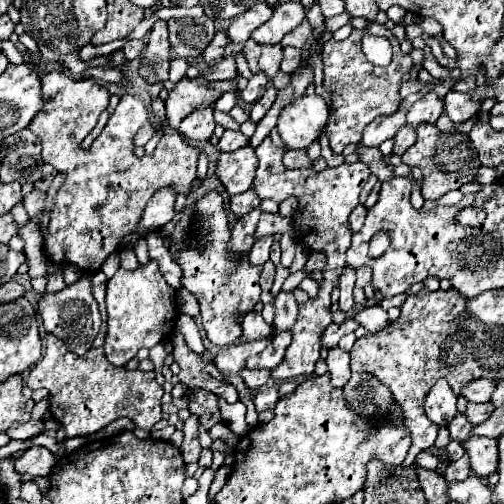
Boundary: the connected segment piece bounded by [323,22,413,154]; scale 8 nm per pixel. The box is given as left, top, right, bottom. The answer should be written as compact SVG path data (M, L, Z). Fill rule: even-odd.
M371 24L367 30L353 30L349 38L345 40L329 40L323 48L323 66L325 66L325 88L331 92L333 110L331 110L331 124L327 128L331 150L335 154L341 154L345 146L359 144L365 126L377 118L377 116L389 116L397 112L401 104L399 88L403 82L403 76L413 68L413 60L409 54L403 54L399 48L399 40L393 36L391 30L387 30L381 24ZM369 32L375 36L389 36L389 42L393 46L393 60L389 66L381 68L371 64L363 50L361 50L361 36Z

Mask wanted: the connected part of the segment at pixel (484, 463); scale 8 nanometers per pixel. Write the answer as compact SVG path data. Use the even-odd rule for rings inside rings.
M471 436L471 438L463 440L461 444L471 458L471 470L479 478L487 478L491 472L497 470L499 454L497 454L497 440L495 438Z

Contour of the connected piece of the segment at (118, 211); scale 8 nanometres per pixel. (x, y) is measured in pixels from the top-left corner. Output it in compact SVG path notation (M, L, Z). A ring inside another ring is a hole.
M123 96L115 112L109 116L103 132L95 138L91 150L81 150L75 158L75 166L69 168L69 164L63 164L61 154L57 158L57 172L65 174L63 186L57 190L53 206L49 210L49 234L45 236L45 256L51 264L67 266L67 262L83 272L97 272L103 262L113 254L121 250L121 238L125 238L131 232L139 232L139 220L145 210L147 200L161 188L173 186L177 194L191 194L193 180L197 178L197 160L199 160L199 148L193 148L179 132L164 134L152 155L137 157L133 154L133 136L141 124L147 122L147 108L141 100L135 96Z

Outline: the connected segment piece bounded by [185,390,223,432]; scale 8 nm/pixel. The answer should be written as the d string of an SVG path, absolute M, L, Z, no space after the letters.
M197 390L195 394L185 396L187 398L187 410L195 414L201 420L201 426L209 432L217 422L221 422L221 412L219 412L219 402L213 392L207 390Z

